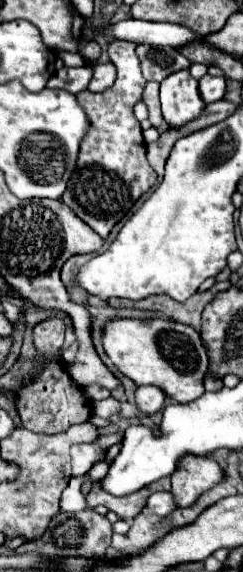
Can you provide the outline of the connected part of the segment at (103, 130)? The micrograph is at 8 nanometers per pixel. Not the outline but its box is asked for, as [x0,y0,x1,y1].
[63,39,157,239]

